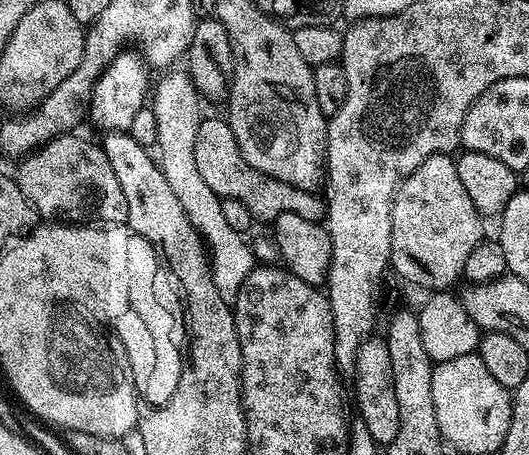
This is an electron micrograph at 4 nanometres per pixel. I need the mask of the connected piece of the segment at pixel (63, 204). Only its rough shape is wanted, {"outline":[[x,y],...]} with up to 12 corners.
{"outline":[[61,134],[16,173],[35,215],[125,223],[97,141]]}

